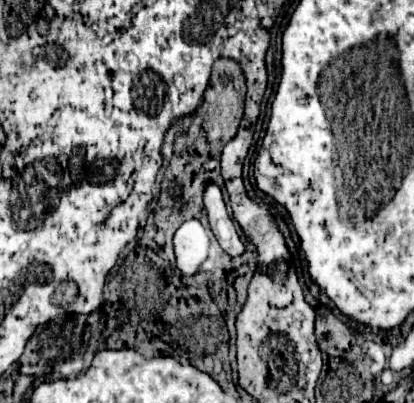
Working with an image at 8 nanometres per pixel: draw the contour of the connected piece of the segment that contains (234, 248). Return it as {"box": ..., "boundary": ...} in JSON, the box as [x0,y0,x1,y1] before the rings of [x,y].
{"box":[204,185,246,257],"boundary":[[[208,185],[206,191],[204,191],[204,207],[208,211],[208,219],[210,219],[210,227],[220,243],[220,247],[236,257],[236,255],[242,255],[246,251],[244,243],[240,241],[240,235],[234,227],[234,221],[230,219],[228,211],[226,211],[226,205],[224,205],[224,199],[222,199],[222,191],[218,185]]]}

